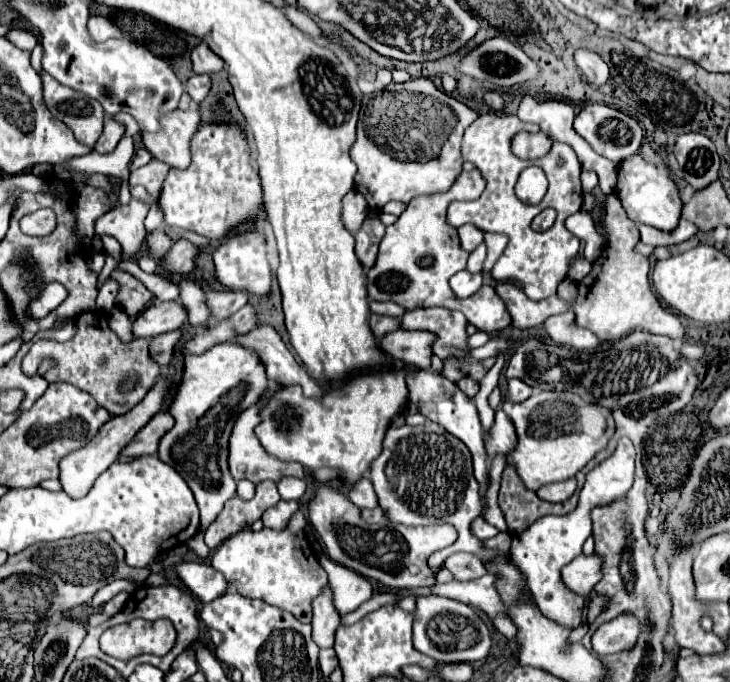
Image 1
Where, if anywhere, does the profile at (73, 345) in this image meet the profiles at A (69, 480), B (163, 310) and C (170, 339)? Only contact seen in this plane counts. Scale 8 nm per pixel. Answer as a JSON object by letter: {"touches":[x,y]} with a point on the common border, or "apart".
{"A":{"touches":[139,401]},"B":{"touches":[142,337]},"C":{"touches":[150,354]}}

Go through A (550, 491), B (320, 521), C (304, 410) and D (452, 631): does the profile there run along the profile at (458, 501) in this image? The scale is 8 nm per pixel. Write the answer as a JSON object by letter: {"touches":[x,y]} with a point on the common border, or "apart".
{"A":"apart","B":{"touches":[430,524]},"C":{"touches":[380,452]},"D":"apart"}

